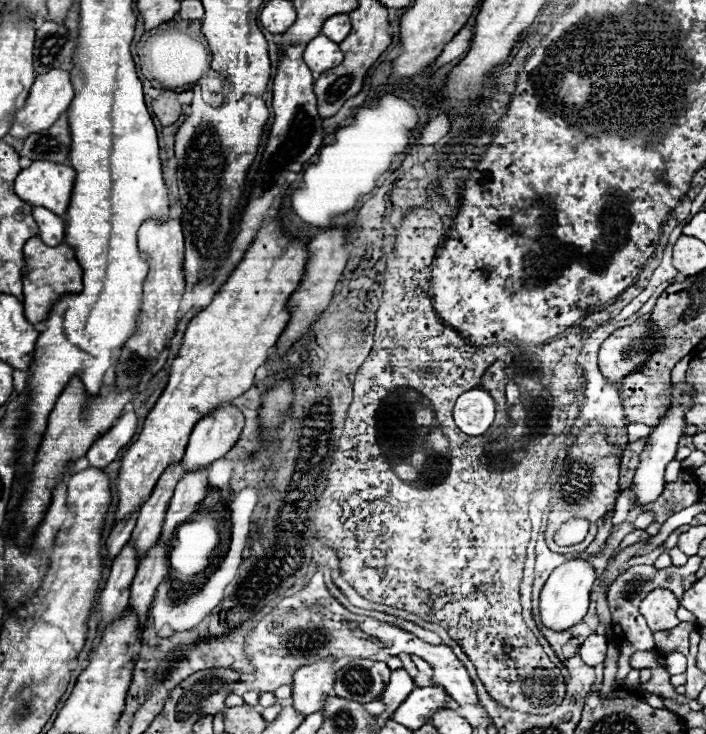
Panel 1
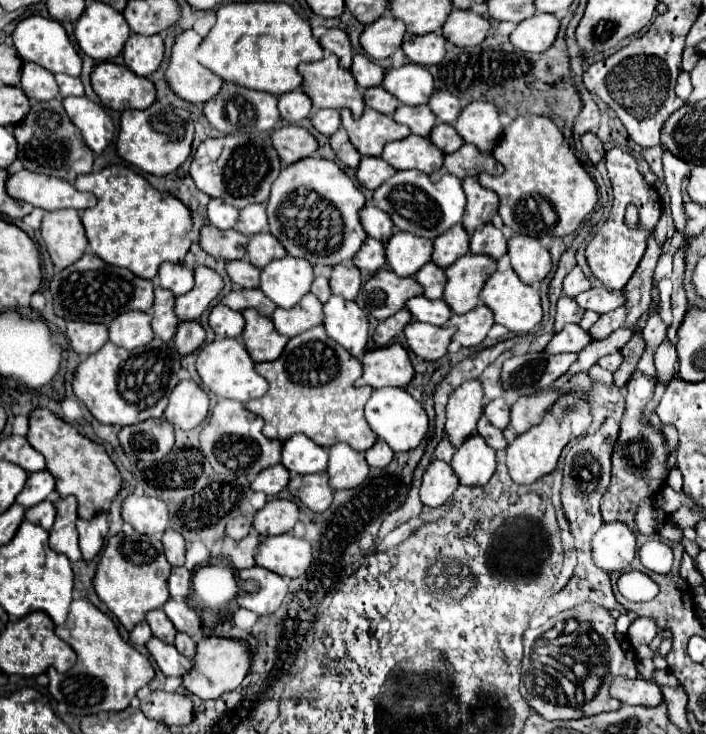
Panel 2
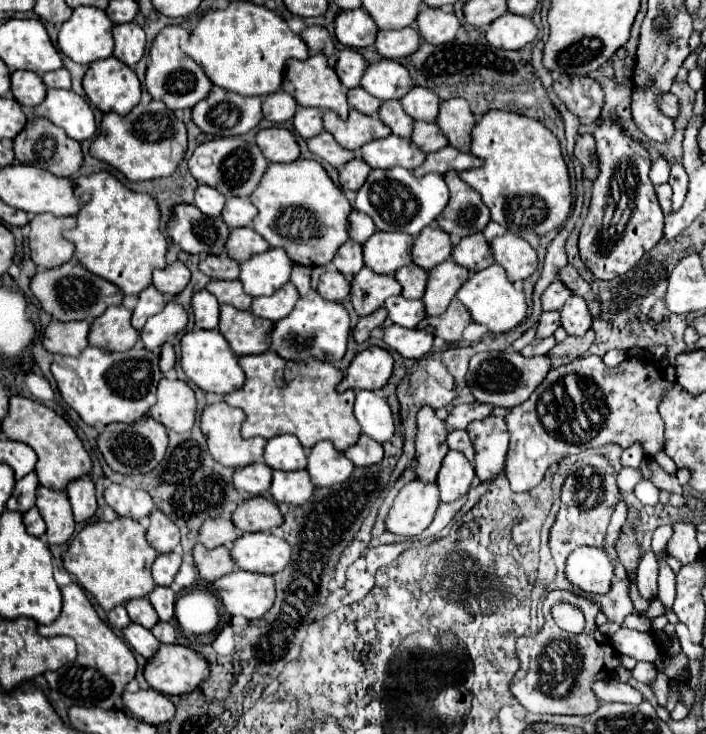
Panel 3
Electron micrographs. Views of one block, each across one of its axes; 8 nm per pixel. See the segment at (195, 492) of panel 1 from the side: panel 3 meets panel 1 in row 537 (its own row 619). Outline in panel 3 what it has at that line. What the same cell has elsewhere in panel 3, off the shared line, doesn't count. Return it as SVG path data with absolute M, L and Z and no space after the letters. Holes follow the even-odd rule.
M156 586L154 592L150 594L150 602L156 608L160 620L170 622L174 618L174 604L176 604L176 594L172 592L172 588L164 588L164 586Z

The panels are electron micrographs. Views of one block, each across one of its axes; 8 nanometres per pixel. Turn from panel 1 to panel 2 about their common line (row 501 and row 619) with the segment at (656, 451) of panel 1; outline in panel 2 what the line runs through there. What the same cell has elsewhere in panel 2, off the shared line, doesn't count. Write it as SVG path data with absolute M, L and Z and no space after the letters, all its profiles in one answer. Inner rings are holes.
M642 616L642 618L636 618L636 620L630 624L626 636L628 636L630 644L632 644L634 648L638 648L640 644L650 644L652 638L656 636L656 632L658 632L658 626L656 626L654 618L644 618L644 616Z

